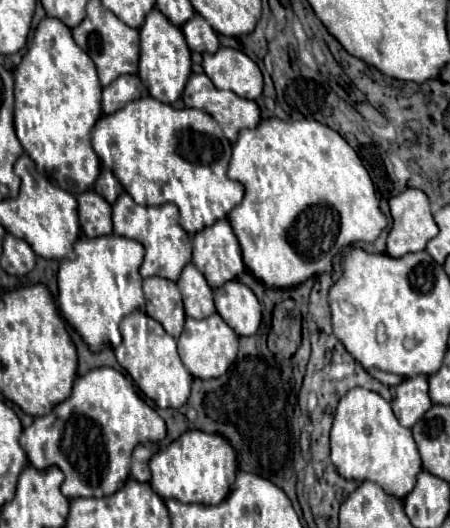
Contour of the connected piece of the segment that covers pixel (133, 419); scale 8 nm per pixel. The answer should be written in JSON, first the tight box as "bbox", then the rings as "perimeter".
{"bbox":[19,367,165,499],"perimeter":[[[97,367],[75,379],[69,399],[59,403],[49,415],[35,417],[19,443],[29,463],[37,469],[59,465],[65,473],[61,491],[73,499],[115,493],[129,477],[133,449],[139,443],[161,441],[163,437],[165,421],[139,397],[131,379],[111,367]]]}

